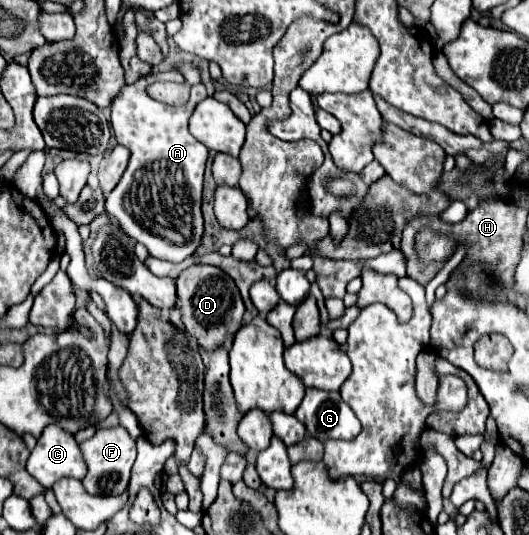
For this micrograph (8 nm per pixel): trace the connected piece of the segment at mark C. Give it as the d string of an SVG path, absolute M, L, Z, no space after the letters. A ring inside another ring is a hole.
M56 425L44 429L28 457L26 469L42 487L52 487L62 477L84 479L86 475L86 463L78 443L68 431Z

